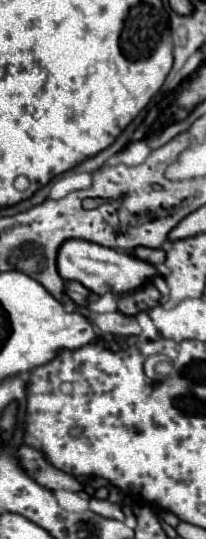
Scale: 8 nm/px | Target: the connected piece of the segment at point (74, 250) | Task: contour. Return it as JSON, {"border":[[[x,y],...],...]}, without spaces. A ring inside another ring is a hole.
{"border":[[[67,240],[59,250],[57,268],[65,280],[77,280],[99,296],[103,296],[107,290],[115,296],[125,296],[125,294],[135,292],[137,288],[149,284],[157,276],[155,266],[151,266],[149,262],[133,258],[127,252],[105,248],[105,246],[87,242],[87,240]]]}

